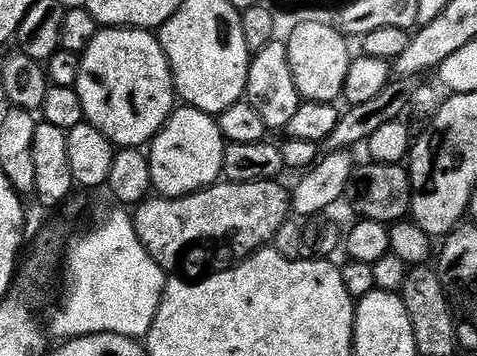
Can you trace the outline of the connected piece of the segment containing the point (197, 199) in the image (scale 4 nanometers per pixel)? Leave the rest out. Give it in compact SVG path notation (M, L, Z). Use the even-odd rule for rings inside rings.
M224 180L218 181L216 184L208 186L206 190L200 190L194 194L189 194L186 198L163 198L160 196L149 196L132 211L131 217L133 220L133 227L139 236L139 240L143 244L143 248L148 254L161 265L162 270L166 272L177 272L185 261L197 261L201 266L213 266L214 271L218 270L232 270L234 266L244 263L250 256L258 253L265 245L276 236L281 230L281 225L285 222L285 217L291 214L291 194L288 189L284 190L281 187L280 181L274 180L272 182L226 182Z

